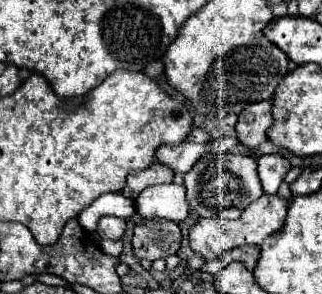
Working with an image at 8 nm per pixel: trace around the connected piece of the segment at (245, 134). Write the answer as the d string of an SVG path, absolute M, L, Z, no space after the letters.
M260 101L248 105L236 123L236 135L248 149L258 149L266 141L266 129L272 125L272 101Z

